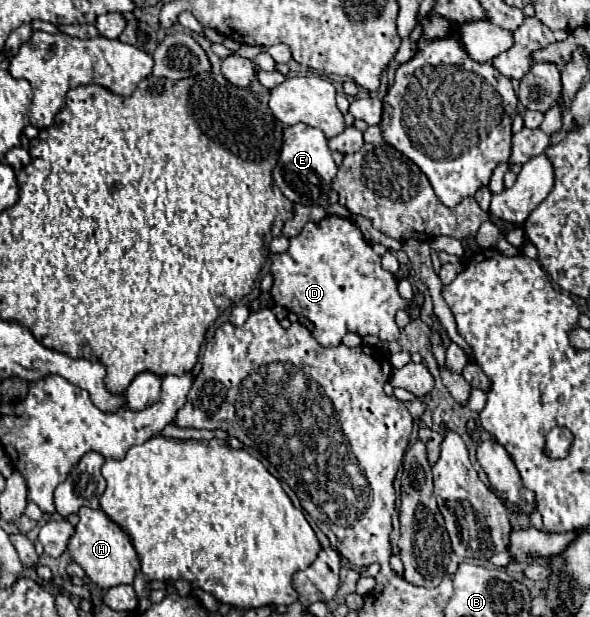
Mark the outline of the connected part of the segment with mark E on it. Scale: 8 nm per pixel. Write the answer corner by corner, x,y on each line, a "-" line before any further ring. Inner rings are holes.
304,123
284,129
280,159
272,173
274,183
280,187
284,197
288,197
292,203
298,203
298,205
328,207
330,197
332,197
332,179
336,177
336,171
338,171
338,167
332,159
328,139
324,137
324,133
320,129
308,127

